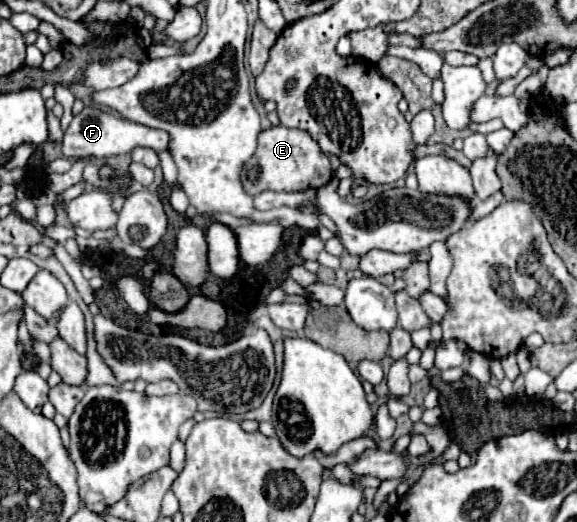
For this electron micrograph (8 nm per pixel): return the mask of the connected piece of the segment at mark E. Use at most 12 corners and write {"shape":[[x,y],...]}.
{"shape":[[302,129],[258,135],[242,167],[248,195],[318,189],[330,159]]}

